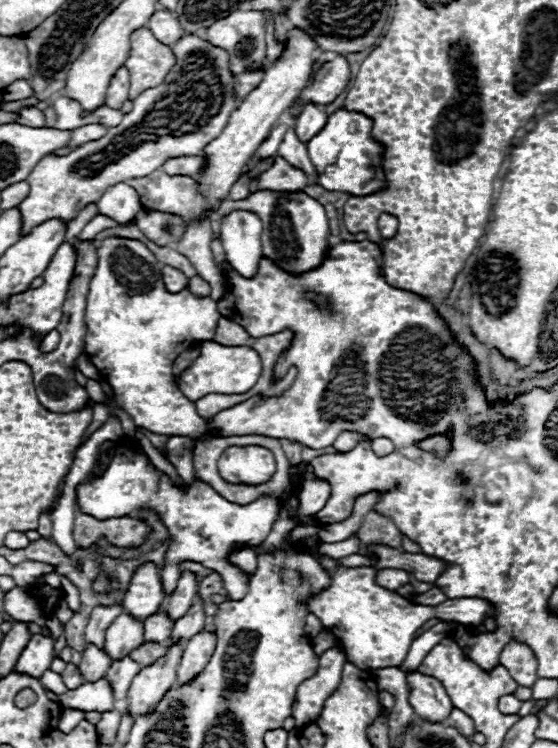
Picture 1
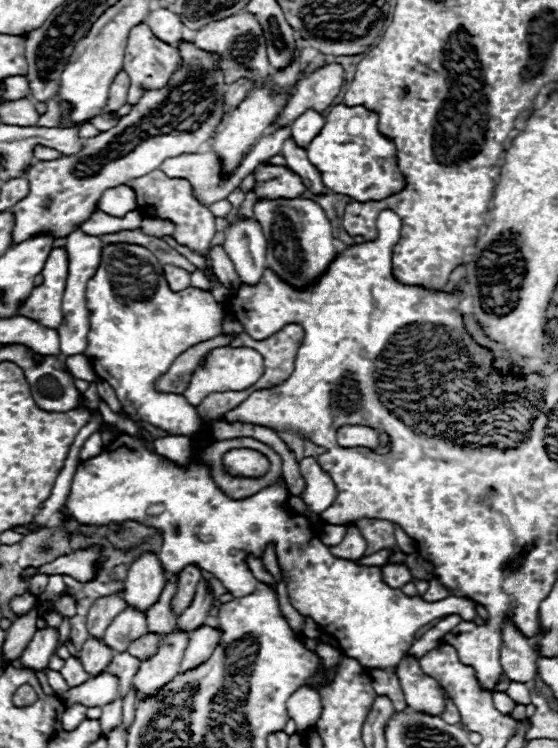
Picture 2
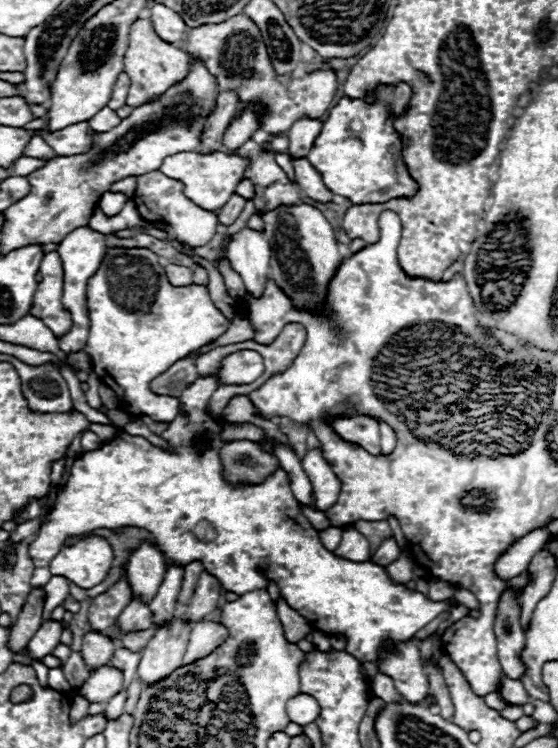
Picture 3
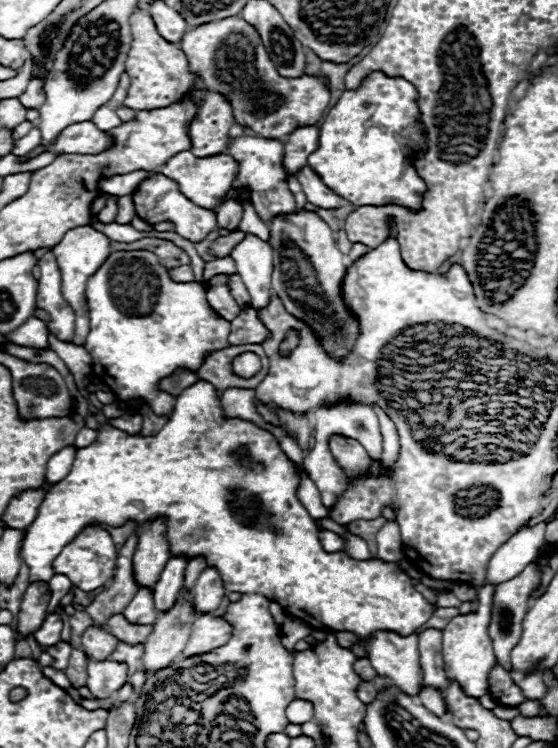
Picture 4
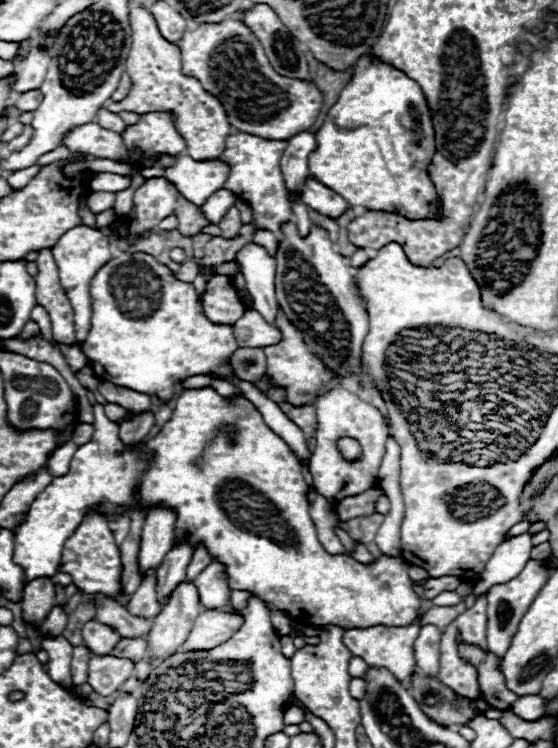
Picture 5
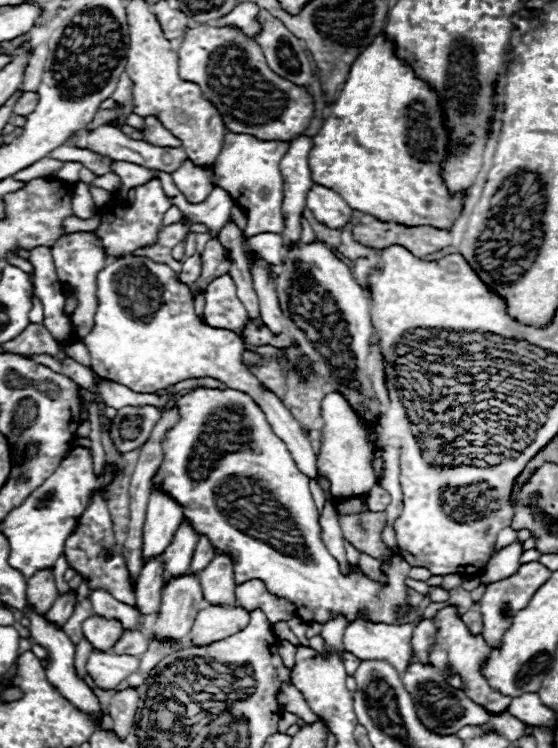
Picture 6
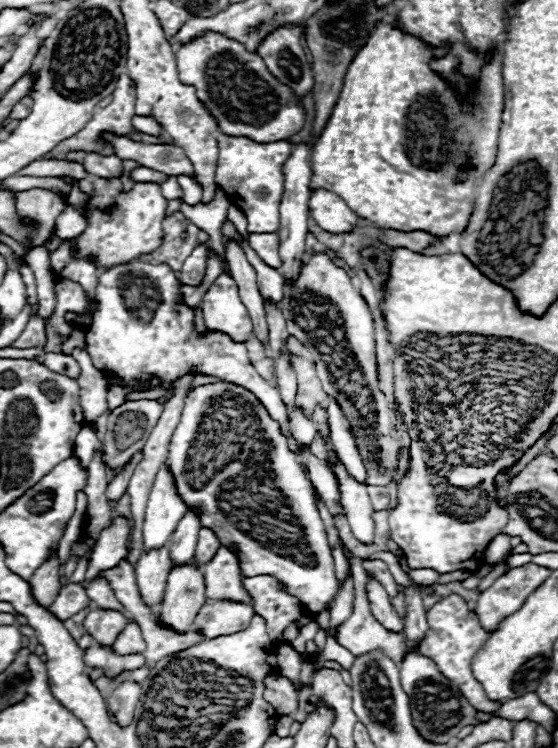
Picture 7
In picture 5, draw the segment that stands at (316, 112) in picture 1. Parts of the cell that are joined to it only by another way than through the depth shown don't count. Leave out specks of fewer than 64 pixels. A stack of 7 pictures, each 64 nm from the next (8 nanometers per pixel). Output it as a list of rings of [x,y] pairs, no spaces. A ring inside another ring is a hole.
[[[308,130],[288,140],[288,148],[280,160],[280,170],[284,174],[284,182],[286,182],[286,190],[290,198],[294,198],[296,194],[302,194],[306,178],[310,176],[308,156],[314,148],[316,148],[316,138]]]

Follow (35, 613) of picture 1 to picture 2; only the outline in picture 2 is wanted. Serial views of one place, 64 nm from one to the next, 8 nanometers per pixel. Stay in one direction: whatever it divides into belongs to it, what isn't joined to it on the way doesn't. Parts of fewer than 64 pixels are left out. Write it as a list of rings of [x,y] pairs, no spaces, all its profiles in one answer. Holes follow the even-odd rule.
[[[24,594],[24,596],[18,596],[18,598],[14,598],[12,600],[12,610],[20,616],[20,614],[24,614],[24,612],[28,612],[32,606],[34,606],[34,596],[32,594]]]

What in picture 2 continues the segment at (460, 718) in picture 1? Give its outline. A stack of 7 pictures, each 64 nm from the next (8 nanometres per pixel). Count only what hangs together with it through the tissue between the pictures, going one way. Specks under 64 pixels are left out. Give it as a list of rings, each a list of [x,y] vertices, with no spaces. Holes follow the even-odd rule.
[[[442,690],[442,696],[444,696],[444,702],[446,702],[446,710],[442,712],[442,720],[446,720],[448,724],[458,724],[460,722],[460,714],[458,714],[456,706],[452,704],[450,696],[446,694],[446,690]]]

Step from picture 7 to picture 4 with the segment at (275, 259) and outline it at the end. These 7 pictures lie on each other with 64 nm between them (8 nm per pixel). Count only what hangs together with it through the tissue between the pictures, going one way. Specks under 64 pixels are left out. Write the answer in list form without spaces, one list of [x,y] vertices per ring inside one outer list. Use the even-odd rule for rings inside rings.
[[[240,200],[243,210],[241,219],[241,229],[244,232],[251,233],[268,242],[268,224],[262,222],[255,212],[252,204],[247,200]]]

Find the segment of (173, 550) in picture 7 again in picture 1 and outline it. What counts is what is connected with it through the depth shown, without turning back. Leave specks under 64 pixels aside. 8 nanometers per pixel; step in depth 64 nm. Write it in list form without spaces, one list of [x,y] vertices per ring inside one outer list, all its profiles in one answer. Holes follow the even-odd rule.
[[[164,606],[158,608],[156,614],[146,618],[144,622],[144,640],[154,640],[154,642],[164,642],[172,634],[174,620],[168,618],[168,612]]]

